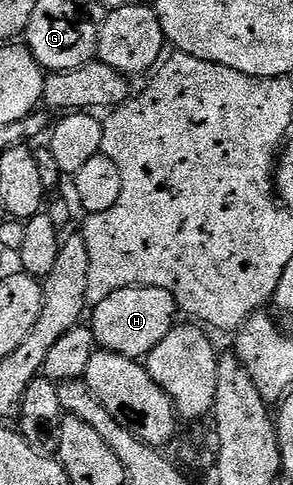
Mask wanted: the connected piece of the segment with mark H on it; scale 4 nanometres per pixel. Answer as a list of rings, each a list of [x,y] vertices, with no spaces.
[[[132,287],[111,293],[107,301],[92,308],[91,330],[94,344],[102,351],[119,353],[128,359],[144,360],[171,333],[178,318],[177,302],[167,289],[158,287]]]

